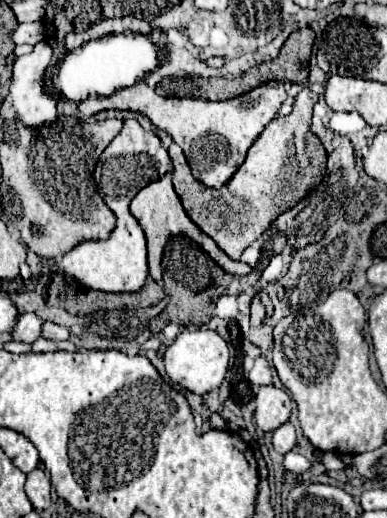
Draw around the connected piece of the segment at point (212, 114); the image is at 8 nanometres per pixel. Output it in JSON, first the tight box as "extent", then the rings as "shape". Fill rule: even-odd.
{"extent":[77,82,287,188],"shape":[[[145,82],[115,92],[107,98],[87,98],[77,102],[83,116],[93,116],[101,110],[131,110],[147,116],[153,126],[165,130],[185,152],[191,172],[209,188],[221,188],[241,166],[247,150],[263,132],[263,128],[277,116],[287,94],[283,82],[267,82],[223,102],[195,100],[195,98],[163,98],[155,94]]]}

